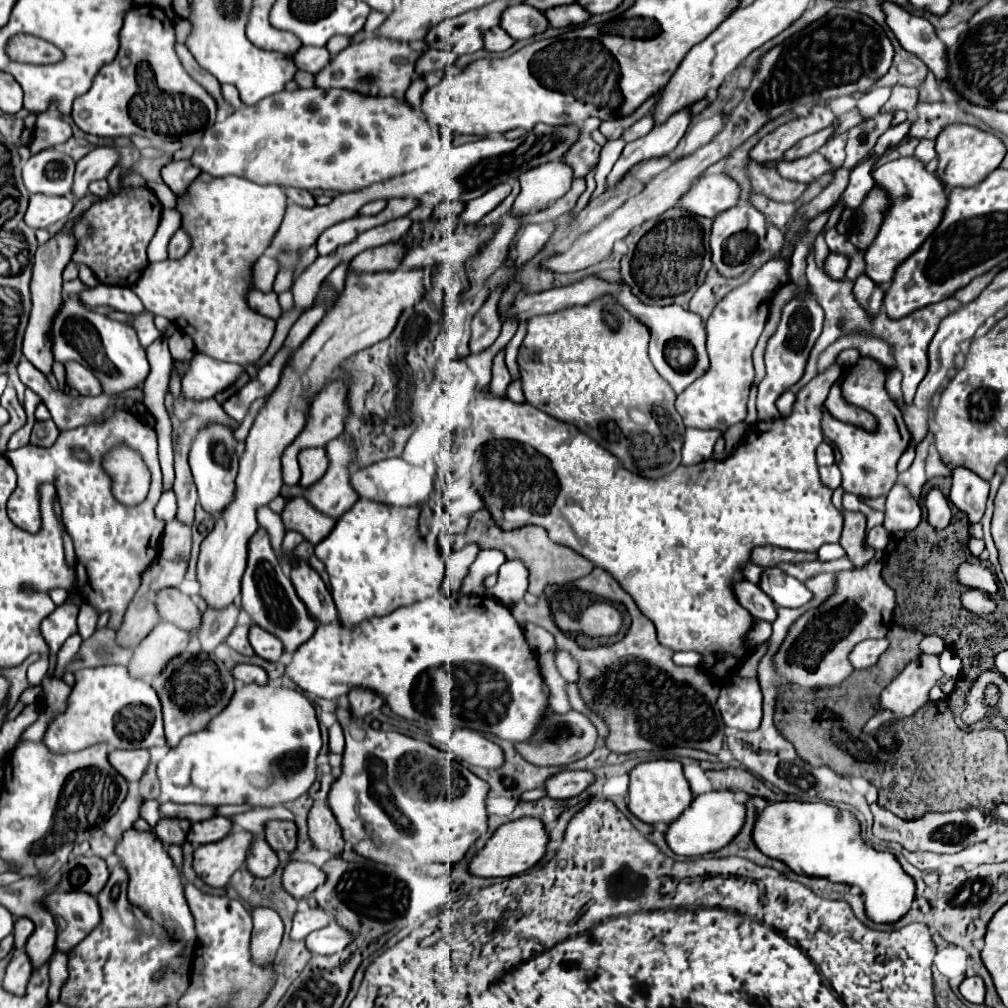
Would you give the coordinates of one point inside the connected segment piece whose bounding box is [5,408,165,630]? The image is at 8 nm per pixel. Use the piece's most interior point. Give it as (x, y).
(113, 543)

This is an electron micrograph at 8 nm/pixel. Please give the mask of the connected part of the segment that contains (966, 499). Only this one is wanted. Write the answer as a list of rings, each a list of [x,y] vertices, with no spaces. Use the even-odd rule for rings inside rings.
[[[955,468],[951,476],[953,476],[953,486],[949,492],[949,500],[967,514],[969,522],[979,522],[985,512],[989,482],[985,482],[967,468]]]

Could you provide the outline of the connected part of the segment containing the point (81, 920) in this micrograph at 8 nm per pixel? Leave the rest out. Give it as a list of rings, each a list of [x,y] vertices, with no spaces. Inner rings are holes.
[[[79,889],[75,890],[53,890],[49,896],[43,898],[43,906],[51,912],[51,916],[57,922],[59,952],[69,952],[69,948],[77,946],[101,922],[97,900]],[[59,922],[63,930],[59,930]]]

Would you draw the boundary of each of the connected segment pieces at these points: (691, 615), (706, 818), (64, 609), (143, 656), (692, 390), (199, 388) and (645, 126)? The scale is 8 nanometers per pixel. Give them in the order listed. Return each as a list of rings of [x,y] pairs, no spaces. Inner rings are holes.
[[[835,364],[835,366],[827,368],[825,372],[817,374],[797,394],[795,408],[793,408],[793,414],[789,418],[779,418],[779,420],[773,420],[773,422],[755,422],[748,431],[747,437],[743,440],[743,444],[739,444],[729,458],[725,458],[721,462],[705,460],[705,462],[695,464],[695,466],[683,466],[681,464],[671,474],[667,474],[663,478],[657,478],[657,480],[649,480],[649,478],[637,476],[635,472],[629,472],[611,452],[605,452],[605,448],[601,448],[593,438],[583,434],[583,430],[579,430],[577,426],[569,424],[569,422],[561,422],[561,420],[557,420],[557,418],[537,410],[535,406],[531,406],[527,402],[515,404],[507,396],[495,396],[491,392],[491,386],[487,386],[485,392],[475,392],[473,400],[469,402],[469,414],[473,416],[473,422],[475,422],[473,432],[453,434],[453,436],[449,436],[445,440],[439,472],[441,474],[443,472],[453,472],[453,468],[451,468],[453,460],[461,462],[463,456],[473,456],[473,470],[471,470],[473,486],[477,488],[477,492],[481,492],[481,498],[485,500],[485,508],[491,512],[493,522],[501,530],[515,530],[515,528],[521,528],[525,524],[535,524],[535,526],[545,528],[553,542],[569,546],[577,554],[581,554],[589,562],[593,562],[595,566],[605,568],[621,584],[621,588],[627,594],[633,596],[633,600],[639,606],[639,610],[655,624],[659,642],[663,646],[669,646],[669,648],[675,648],[675,650],[695,650],[701,656],[707,656],[707,658],[703,658],[703,668],[711,676],[715,676],[715,678],[725,678],[741,662],[741,658],[745,654],[743,638],[751,630],[751,624],[753,624],[753,616],[749,612],[745,612],[745,608],[741,608],[741,604],[737,602],[737,598],[731,592],[731,582],[743,578],[739,566],[749,560],[749,552],[755,546],[763,546],[763,544],[773,544],[773,546],[783,546],[783,548],[803,550],[803,552],[817,552],[823,544],[839,542],[839,538],[841,538],[843,514],[831,504],[831,494],[833,492],[827,486],[821,484],[821,478],[819,478],[819,472],[817,472],[817,462],[815,462],[815,448],[823,442],[823,434],[821,434],[821,406],[823,406],[829,390],[833,386],[833,382],[839,378],[839,374],[841,374],[841,366],[839,364]]]
[[[717,790],[717,792],[701,794],[701,796],[695,796],[691,808],[687,808],[669,826],[665,838],[667,838],[669,848],[679,856],[703,856],[703,854],[725,848],[725,844],[729,844],[729,840],[733,840],[733,836],[741,832],[745,824],[745,816],[747,816],[745,804],[737,802],[735,792],[731,790]]]
[[[67,600],[65,604],[61,604],[53,614],[49,614],[43,624],[41,624],[41,632],[43,638],[51,650],[51,654],[57,654],[61,644],[77,632],[77,610],[79,606],[73,600]]]
[[[157,624],[151,634],[133,650],[133,660],[127,664],[129,674],[139,680],[159,676],[167,664],[187,648],[189,638],[191,634],[175,624]]]
[[[793,218],[785,232],[785,252],[779,258],[771,258],[767,264],[763,264],[747,284],[729,292],[707,320],[707,352],[711,366],[705,376],[695,380],[683,394],[677,396],[677,412],[681,414],[685,426],[699,430],[727,430],[729,426],[745,420],[749,388],[755,378],[751,354],[767,322],[771,296],[789,282],[789,264],[785,256],[791,256],[793,252],[791,242],[799,226],[801,222]]]
[[[197,352],[191,358],[187,374],[181,378],[181,394],[185,394],[187,400],[215,398],[215,394],[235,384],[241,374],[245,374],[243,366],[219,362]]]
[[[647,114],[647,116],[643,116],[641,120],[637,120],[627,132],[623,132],[623,140],[625,142],[631,142],[631,140],[637,140],[637,138],[641,138],[641,136],[645,136],[645,134],[649,134],[651,130],[653,130],[653,126],[655,126],[655,120],[653,120],[653,114]]]

